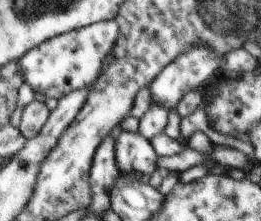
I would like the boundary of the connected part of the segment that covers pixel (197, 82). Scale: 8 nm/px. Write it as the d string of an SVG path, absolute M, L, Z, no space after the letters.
M210 46L182 54L149 86L153 102L176 109L189 92L205 90L213 72L222 65L223 57L218 57Z

